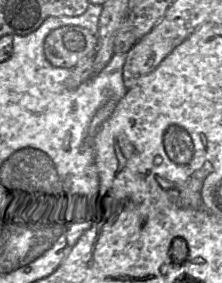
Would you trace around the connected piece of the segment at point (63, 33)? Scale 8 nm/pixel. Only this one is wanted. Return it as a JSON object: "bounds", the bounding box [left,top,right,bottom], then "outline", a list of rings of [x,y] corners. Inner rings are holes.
{"bounds":[44,26,97,69],"outline":[[[80,26],[52,30],[44,41],[44,54],[54,67],[73,69],[83,58],[94,55],[97,35]]]}

